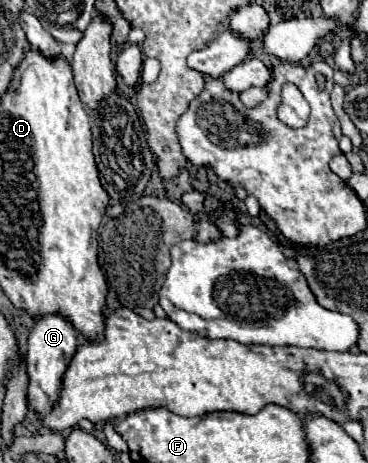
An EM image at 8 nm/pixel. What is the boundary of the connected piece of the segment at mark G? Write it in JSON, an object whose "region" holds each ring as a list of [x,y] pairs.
{"region":[[[47,313],[35,319],[31,331],[29,331],[29,345],[27,345],[27,373],[29,373],[29,407],[37,411],[45,411],[45,407],[53,407],[57,401],[57,391],[61,387],[61,371],[65,371],[69,359],[73,357],[73,351],[77,351],[79,335],[75,327],[61,317],[59,313]]]}

